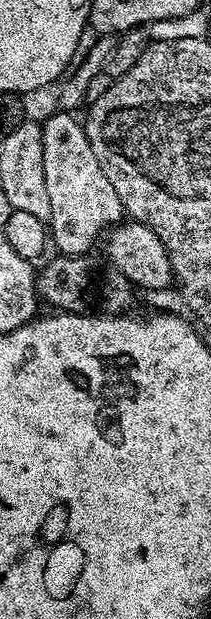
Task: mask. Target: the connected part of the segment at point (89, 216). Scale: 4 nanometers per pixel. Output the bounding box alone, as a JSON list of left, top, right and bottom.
[41,113,124,255]

